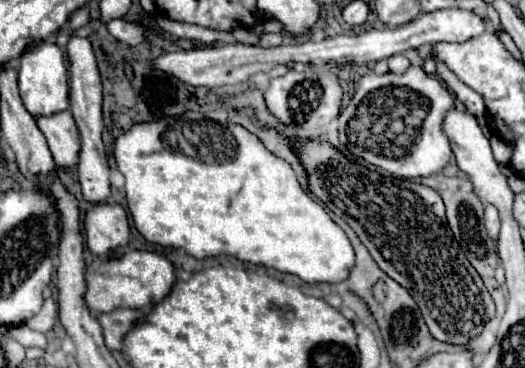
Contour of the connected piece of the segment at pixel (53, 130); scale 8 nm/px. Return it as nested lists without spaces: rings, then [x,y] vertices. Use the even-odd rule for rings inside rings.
[[[64,110],[52,116],[38,116],[36,124],[50,146],[54,162],[64,170],[72,170],[80,152],[80,134],[72,114]]]

